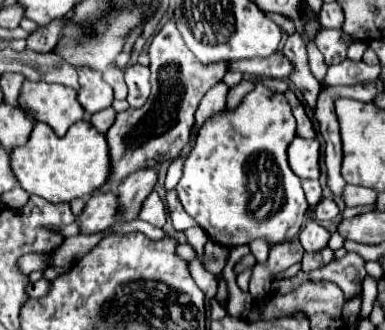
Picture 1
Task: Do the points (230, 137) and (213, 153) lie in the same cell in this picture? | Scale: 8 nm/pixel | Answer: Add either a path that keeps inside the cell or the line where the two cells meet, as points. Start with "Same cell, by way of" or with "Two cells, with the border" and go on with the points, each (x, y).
Same cell, by way of (227, 153)

